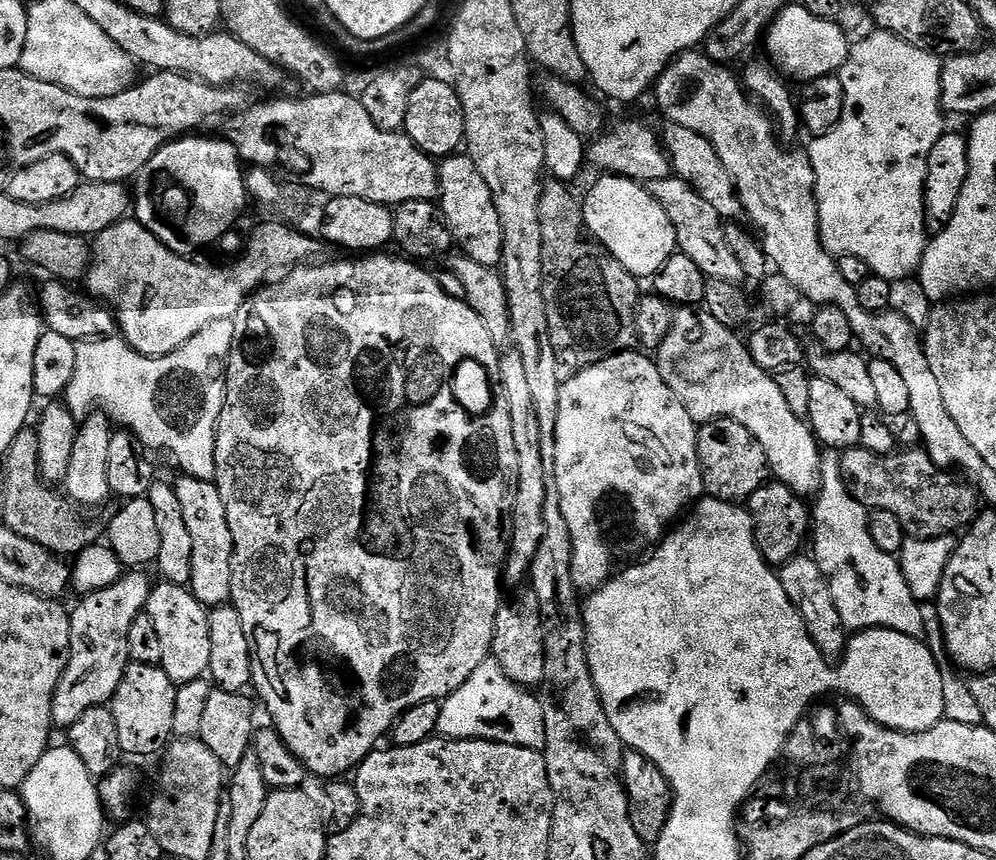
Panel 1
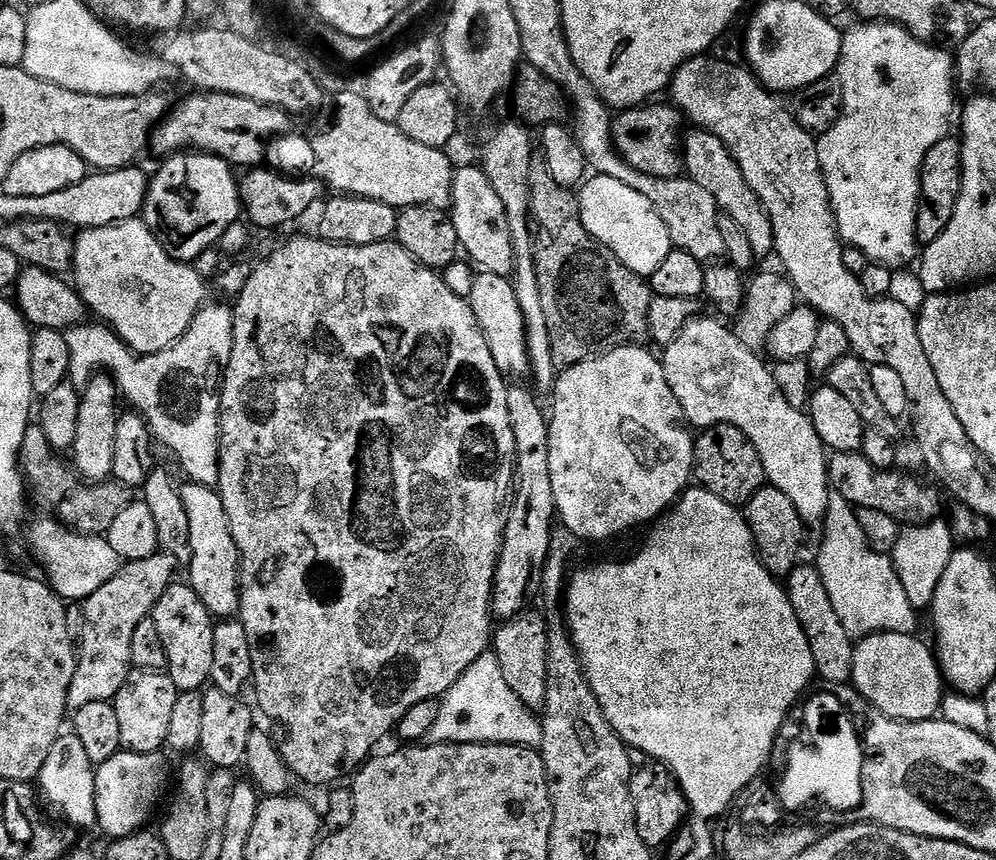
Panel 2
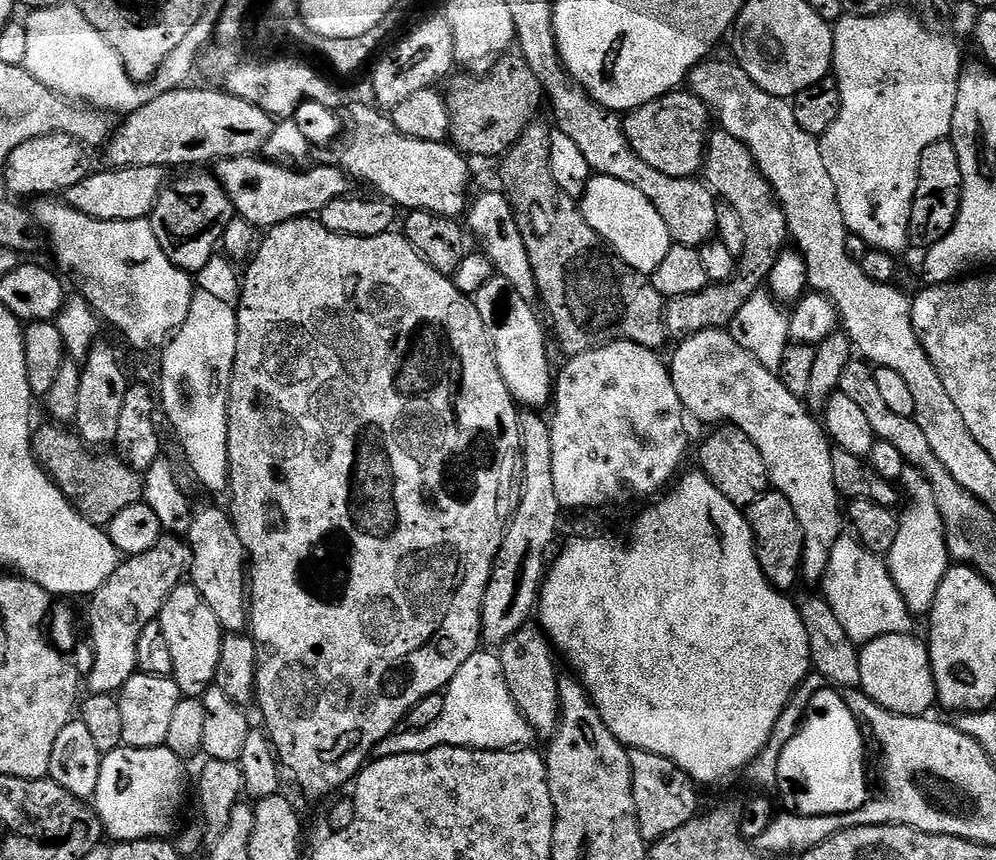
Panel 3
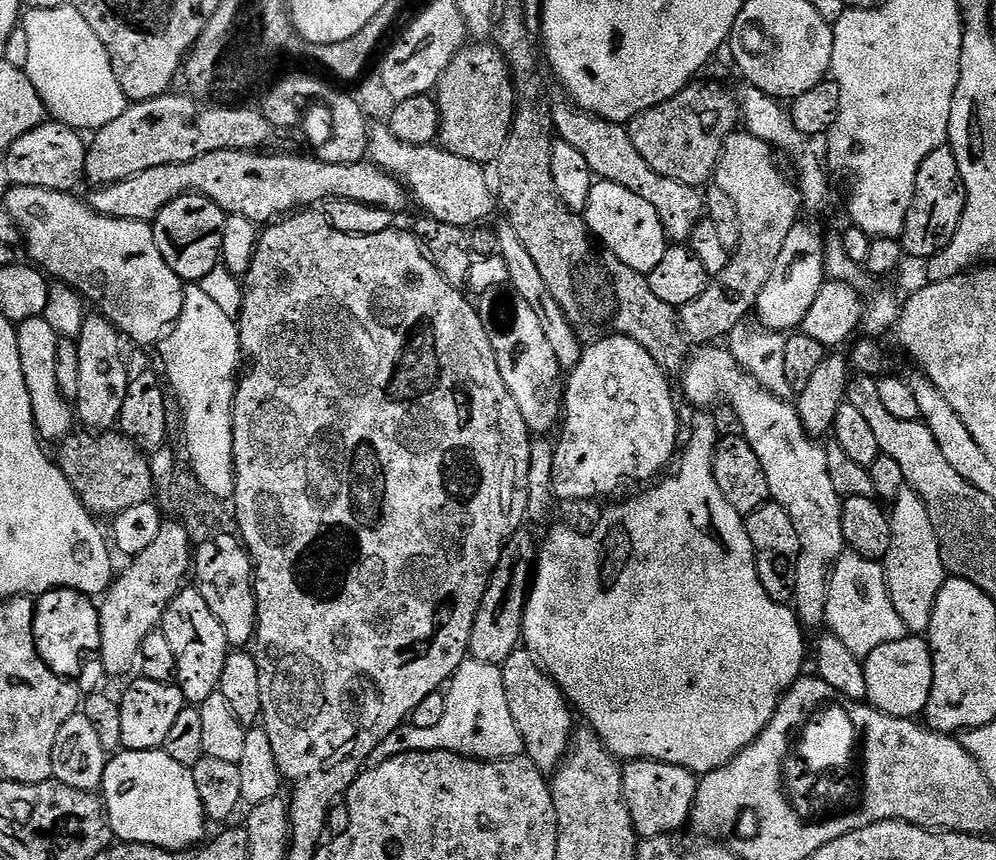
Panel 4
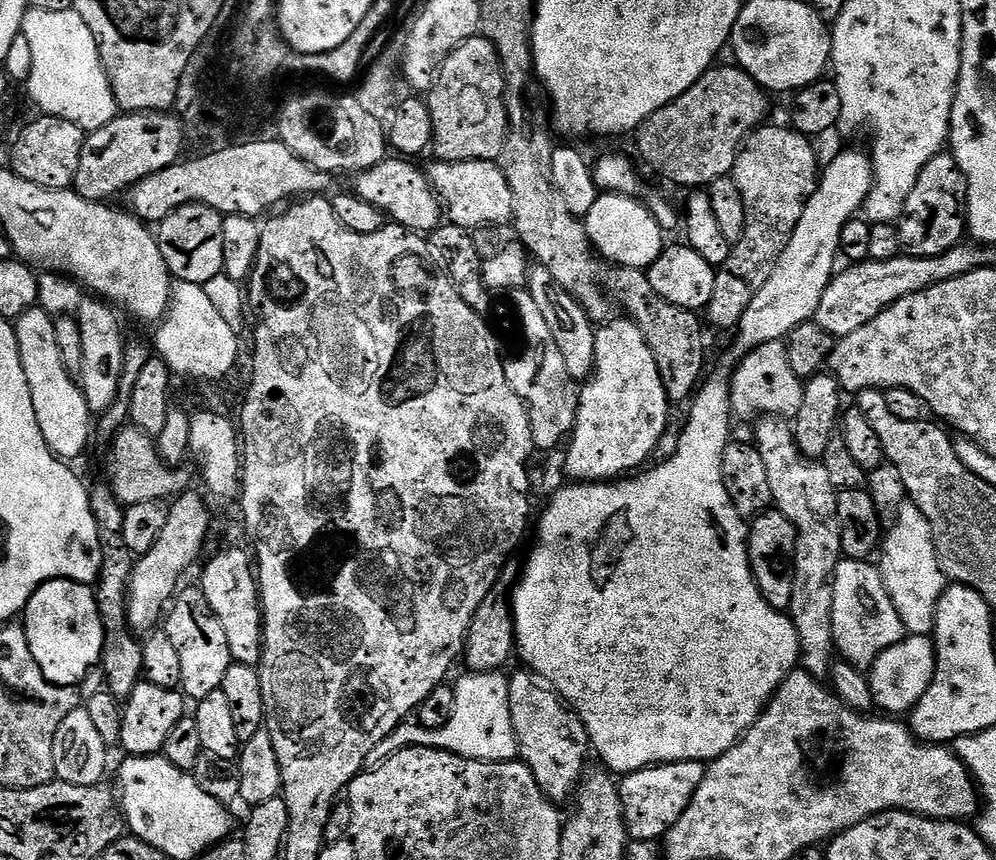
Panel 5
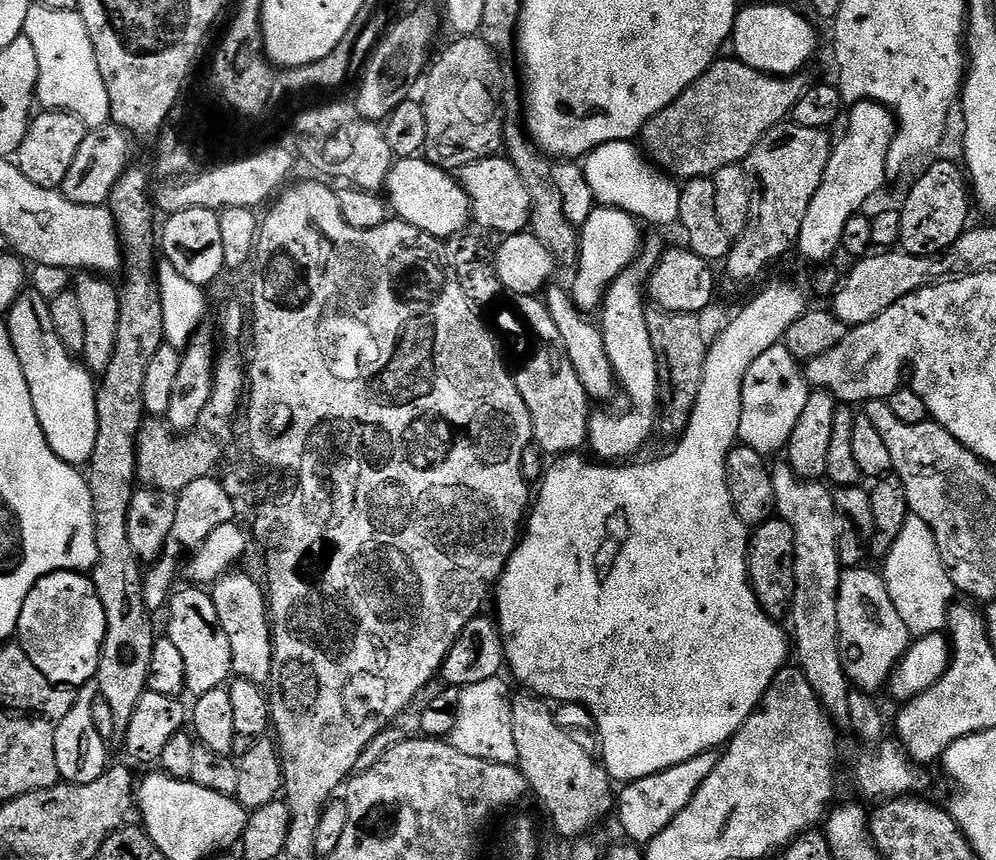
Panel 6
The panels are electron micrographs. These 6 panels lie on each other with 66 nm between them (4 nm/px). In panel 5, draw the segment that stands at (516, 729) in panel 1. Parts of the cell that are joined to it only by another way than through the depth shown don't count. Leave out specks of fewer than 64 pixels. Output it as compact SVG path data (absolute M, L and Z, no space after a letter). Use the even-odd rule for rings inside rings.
M468 672L460 681L455 681L454 714L450 722L441 728L421 728L416 722L401 722L394 731L386 734L382 742L366 754L365 772L373 772L386 758L407 748L441 748L443 752L453 752L456 756L501 764L519 757L520 747L510 722L510 690L508 676L499 672Z

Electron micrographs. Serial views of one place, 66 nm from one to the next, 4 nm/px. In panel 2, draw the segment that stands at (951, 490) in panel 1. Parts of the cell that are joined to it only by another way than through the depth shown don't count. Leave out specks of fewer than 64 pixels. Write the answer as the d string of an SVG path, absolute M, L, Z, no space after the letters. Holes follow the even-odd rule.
M832 452L828 457L828 483L831 491L846 498L853 508L882 510L882 514L890 514L890 518L904 526L929 524L941 515L939 487L936 489L928 484L915 484L907 480L900 470L874 466L874 462L860 452Z

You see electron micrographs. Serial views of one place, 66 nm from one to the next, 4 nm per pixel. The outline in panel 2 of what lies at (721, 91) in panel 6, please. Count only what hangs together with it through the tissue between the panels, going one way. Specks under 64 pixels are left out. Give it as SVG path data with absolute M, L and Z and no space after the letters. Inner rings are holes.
M648 102L643 106L625 108L612 121L612 145L631 168L651 176L672 176L672 151L682 144L680 120L682 113L671 103Z

